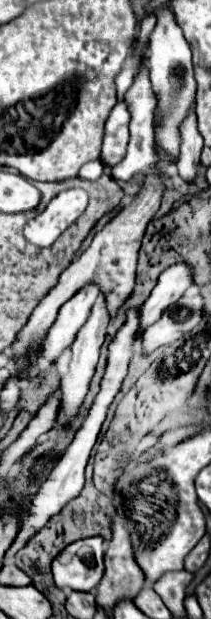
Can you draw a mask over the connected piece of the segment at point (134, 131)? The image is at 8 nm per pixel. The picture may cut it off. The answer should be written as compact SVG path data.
M145 55L139 57L139 69L135 75L133 85L129 87L129 91L125 93L125 99L129 101L129 115L131 115L131 123L129 123L129 147L127 147L127 155L123 157L123 161L119 161L113 167L113 177L115 179L131 179L135 173L153 173L153 165L157 161L155 149L153 149L153 109L155 109L155 101L153 101L153 89L149 89L149 65L145 65Z

